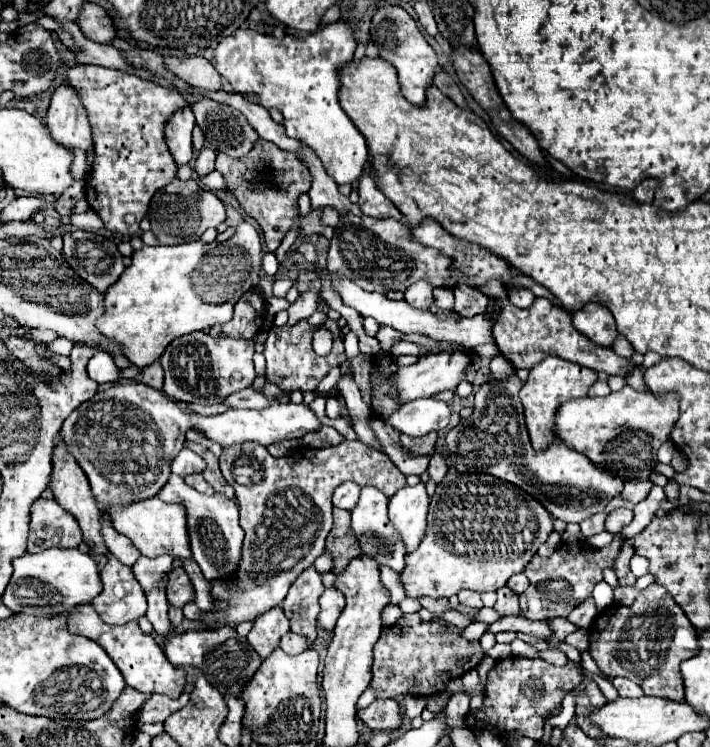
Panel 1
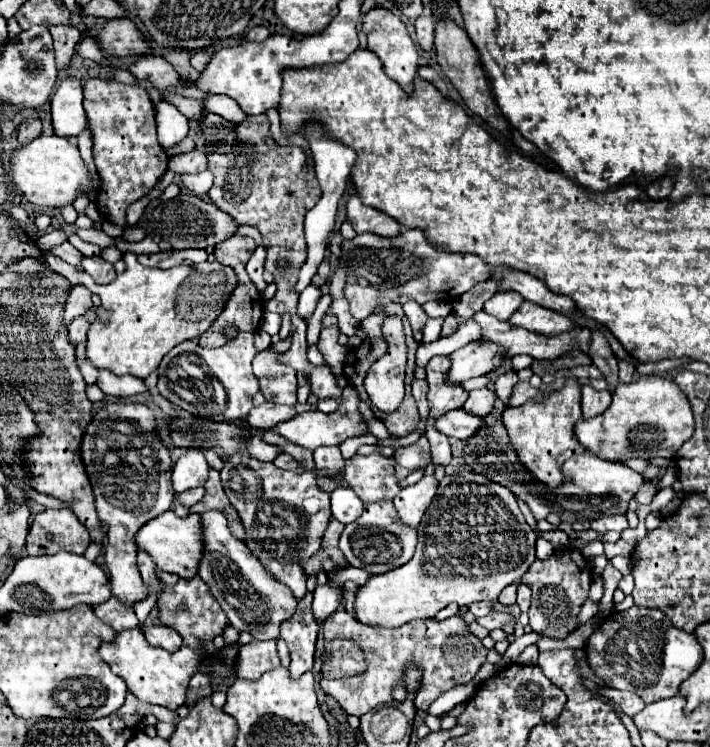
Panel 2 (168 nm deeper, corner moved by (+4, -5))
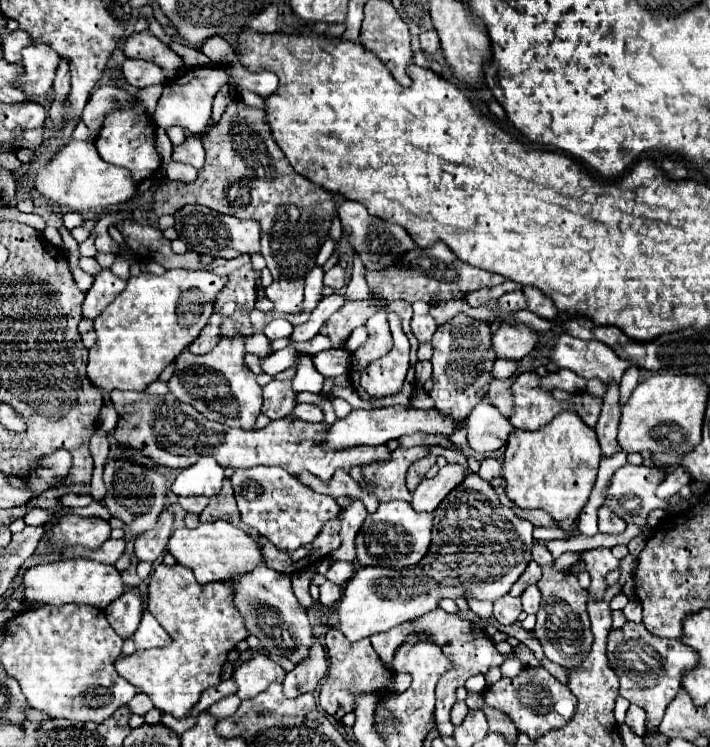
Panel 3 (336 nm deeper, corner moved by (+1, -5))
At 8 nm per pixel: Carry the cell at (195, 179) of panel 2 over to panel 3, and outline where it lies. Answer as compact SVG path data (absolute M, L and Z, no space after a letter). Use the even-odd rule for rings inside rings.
M169 162L165 176L169 180L179 180L179 182L195 182L197 180L197 170L193 170L193 166L185 166L185 164L177 164L177 162Z

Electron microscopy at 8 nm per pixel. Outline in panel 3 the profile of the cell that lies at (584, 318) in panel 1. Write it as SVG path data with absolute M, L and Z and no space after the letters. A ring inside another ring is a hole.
M607 382L607 392L603 398L603 408L599 422L595 426L603 456L611 456L617 450L617 426L621 418L621 402L619 402L619 384Z

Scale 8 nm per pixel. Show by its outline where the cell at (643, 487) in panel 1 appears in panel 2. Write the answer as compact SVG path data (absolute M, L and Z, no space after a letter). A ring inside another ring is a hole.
M646 482L646 486L640 490L640 494L634 498L636 502L640 502L640 504L650 504L652 502L652 498L656 496L656 492L658 492L660 488L656 486L656 484L652 484L652 482Z

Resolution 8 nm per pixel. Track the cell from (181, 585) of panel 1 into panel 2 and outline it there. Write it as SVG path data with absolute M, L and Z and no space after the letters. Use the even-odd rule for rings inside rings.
M198 576L192 580L178 580L174 586L162 584L162 594L158 594L158 618L164 626L174 628L182 636L182 646L178 652L152 648L148 646L142 630L126 630L120 632L114 642L102 644L100 656L108 662L114 674L124 678L128 690L136 698L176 710L186 702L188 682L198 672L198 666L206 656L204 640L220 636L230 622L220 604L214 600L210 588L206 588L206 582L202 582Z

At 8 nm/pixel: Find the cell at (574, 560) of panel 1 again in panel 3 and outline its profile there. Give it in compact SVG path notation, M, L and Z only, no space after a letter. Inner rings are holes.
M539 544L533 546L533 560L543 570L543 576L537 582L537 588L541 590L541 606L537 612L535 636L541 642L545 656L551 662L571 668L573 664L579 662L579 658L585 658L585 650L589 650L593 642L589 614L587 614L587 590L581 588L577 576L571 570L563 570L563 572L555 570L555 558L545 546Z

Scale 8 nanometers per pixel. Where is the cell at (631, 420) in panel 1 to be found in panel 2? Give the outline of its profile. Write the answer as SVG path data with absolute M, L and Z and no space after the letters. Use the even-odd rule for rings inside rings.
M640 376L630 384L620 384L604 414L576 424L576 436L586 450L612 462L616 462L618 456L636 454L638 442L678 442L680 450L686 440L684 432L688 432L688 438L694 432L692 406L678 384L662 376Z

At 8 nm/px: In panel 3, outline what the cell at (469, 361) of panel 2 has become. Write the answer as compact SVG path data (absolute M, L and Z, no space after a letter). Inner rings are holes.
M501 324L499 330L493 334L491 350L497 358L507 360L519 360L525 354L529 354L537 344L537 338L533 338L533 330L527 326L511 326Z

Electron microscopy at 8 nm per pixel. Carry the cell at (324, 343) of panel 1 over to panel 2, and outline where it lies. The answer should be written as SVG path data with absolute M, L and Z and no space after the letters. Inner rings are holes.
M310 284L306 290L302 290L302 292L300 292L298 314L306 320L306 318L314 312L314 308L316 308L316 304L318 304L318 300L320 300L320 298L322 298L322 290L320 290L318 286Z

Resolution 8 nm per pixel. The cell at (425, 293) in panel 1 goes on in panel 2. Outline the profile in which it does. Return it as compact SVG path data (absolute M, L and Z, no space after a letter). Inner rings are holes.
M406 302L404 304L404 312L412 324L412 330L422 330L426 326L428 314L422 310L422 306L418 302Z

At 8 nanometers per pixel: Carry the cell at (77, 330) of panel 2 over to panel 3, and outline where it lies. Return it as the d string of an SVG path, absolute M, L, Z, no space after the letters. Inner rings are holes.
M101 270L89 288L85 302L83 302L83 318L85 320L95 320L103 308L125 288L125 280L117 280L111 270Z

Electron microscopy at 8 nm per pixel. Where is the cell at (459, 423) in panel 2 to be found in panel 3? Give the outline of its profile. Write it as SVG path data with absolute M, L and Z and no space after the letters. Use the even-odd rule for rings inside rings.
M487 400L479 402L469 412L463 428L467 430L467 442L471 450L479 454L487 454L501 448L507 442L507 434L513 432L509 418L501 416L499 410Z

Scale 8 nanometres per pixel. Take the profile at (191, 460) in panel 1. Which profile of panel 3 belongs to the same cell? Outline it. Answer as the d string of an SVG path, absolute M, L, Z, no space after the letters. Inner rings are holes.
M201 456L193 466L181 468L171 490L175 496L213 496L221 492L223 468L209 456Z

